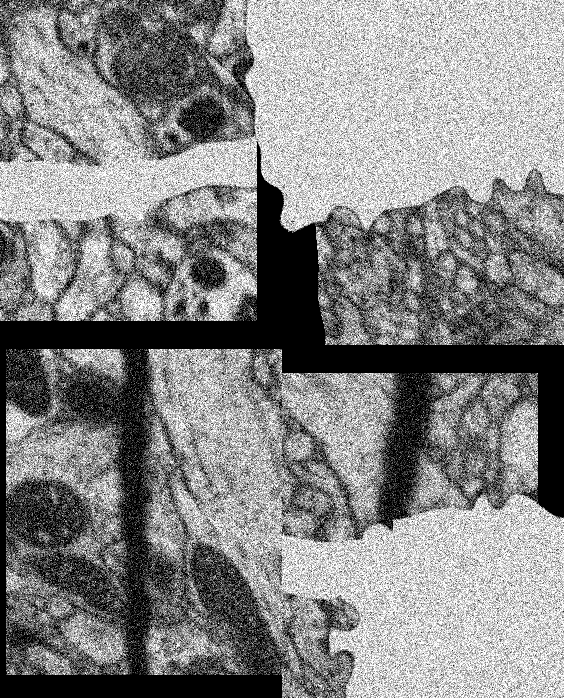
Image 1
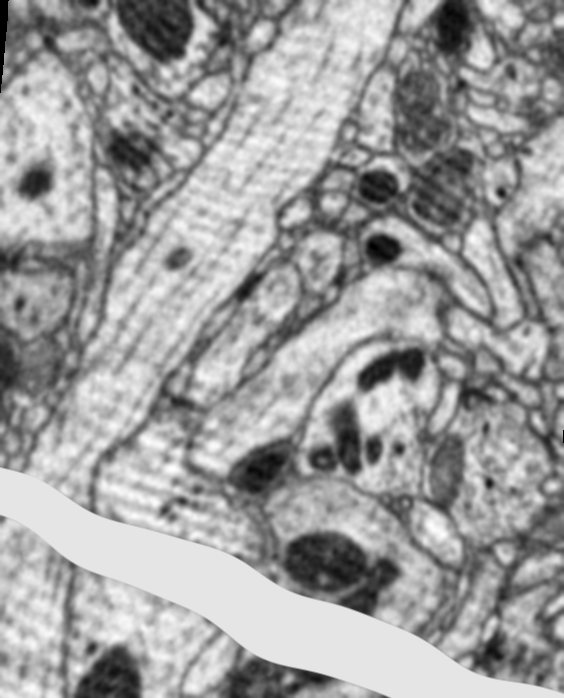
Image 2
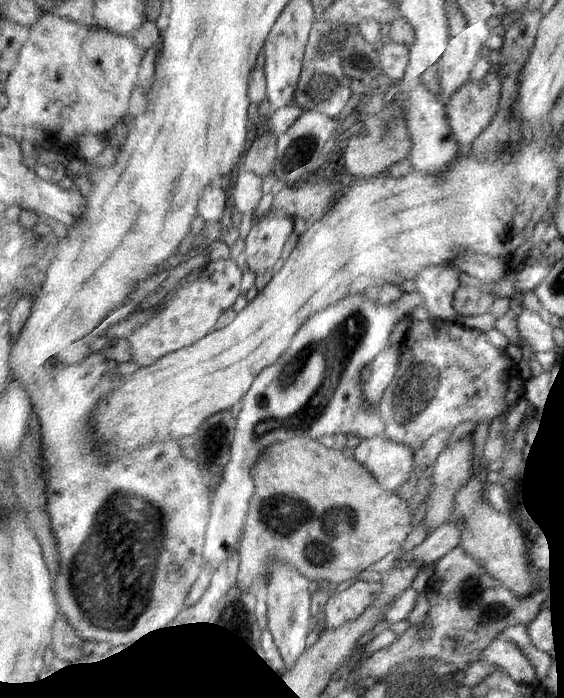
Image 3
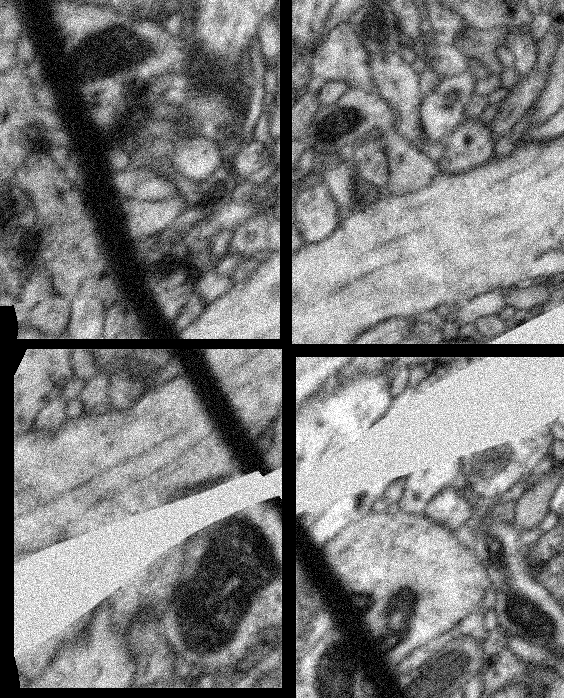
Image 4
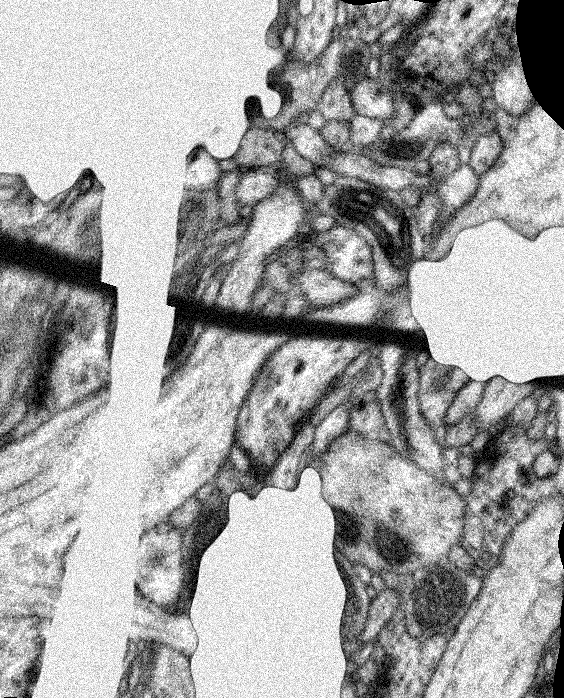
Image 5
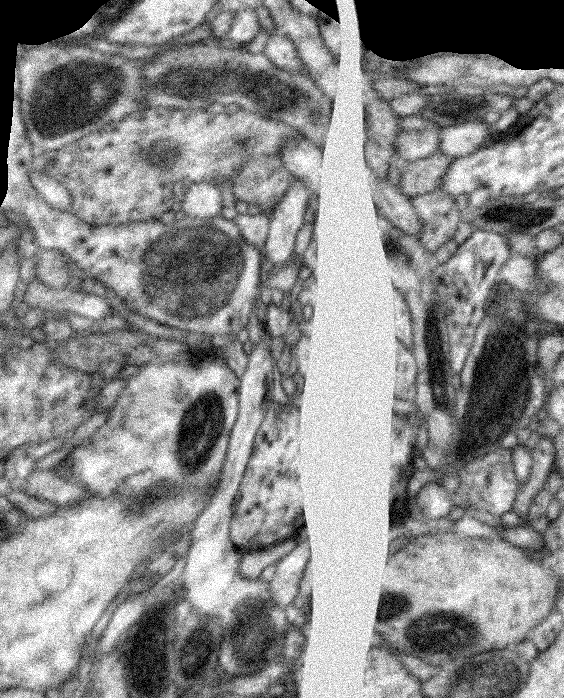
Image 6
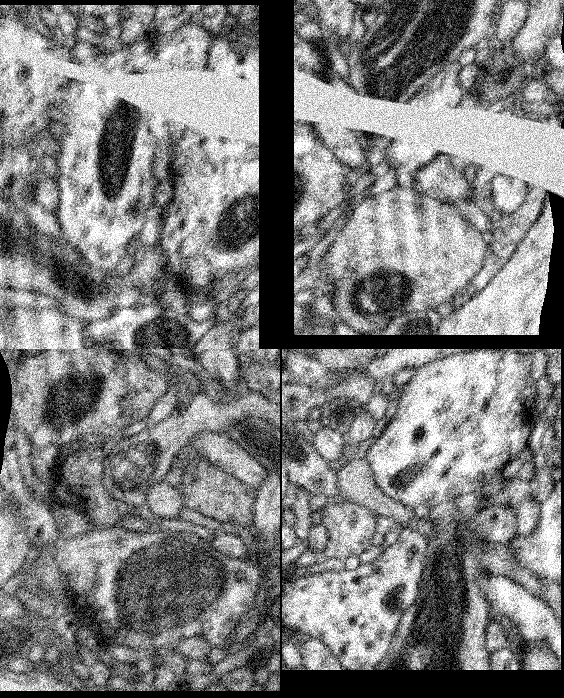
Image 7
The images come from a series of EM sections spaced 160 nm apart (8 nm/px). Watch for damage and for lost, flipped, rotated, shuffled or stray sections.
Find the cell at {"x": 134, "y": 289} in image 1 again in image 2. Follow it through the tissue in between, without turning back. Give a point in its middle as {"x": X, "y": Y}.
{"x": 451, "y": 394}

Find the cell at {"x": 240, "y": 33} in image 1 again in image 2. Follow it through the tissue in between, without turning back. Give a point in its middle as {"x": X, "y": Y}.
{"x": 378, "y": 119}

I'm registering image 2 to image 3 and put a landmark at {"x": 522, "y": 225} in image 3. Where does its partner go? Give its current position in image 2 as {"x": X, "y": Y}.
{"x": 551, "y": 286}

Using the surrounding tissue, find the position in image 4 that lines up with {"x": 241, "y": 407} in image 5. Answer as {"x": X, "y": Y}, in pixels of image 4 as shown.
{"x": 264, "y": 415}

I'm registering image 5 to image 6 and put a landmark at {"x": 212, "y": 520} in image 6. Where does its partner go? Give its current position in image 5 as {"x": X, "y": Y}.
{"x": 216, "y": 458}

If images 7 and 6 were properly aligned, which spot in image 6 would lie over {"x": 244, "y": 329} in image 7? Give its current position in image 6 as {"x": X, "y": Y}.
{"x": 284, "y": 616}

